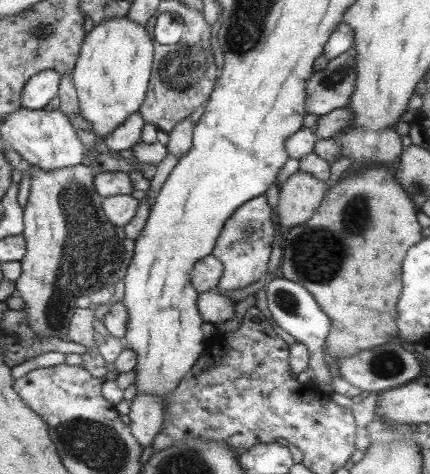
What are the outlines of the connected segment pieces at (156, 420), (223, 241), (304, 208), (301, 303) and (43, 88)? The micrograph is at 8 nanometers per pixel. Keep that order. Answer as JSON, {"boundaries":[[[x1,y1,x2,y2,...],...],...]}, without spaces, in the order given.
{"boundaries":[[[138,393,131,402,131,411,125,418,140,446,152,446,156,434,163,430,165,402,150,393]],[[266,195,246,202,238,208,234,215,226,222,212,254,222,261,224,272,219,285,215,289,218,293,238,290,253,282,264,279,268,270,268,261,272,252,275,230,272,224,272,209,268,204]],[[306,172,290,176,279,188,277,210,282,229,287,232,314,216,328,190,326,181,316,180]],[[276,277,268,282,268,290,266,304,268,310,272,314,272,318,295,340,302,342,308,347,310,351,310,360,308,370,312,372,312,376,316,380,318,386,325,390,326,393,331,393,331,379,332,374,329,371,328,364,324,361,324,345,331,329,331,320,320,309,318,302,314,296,310,294,300,283,293,280,286,280,284,277]],[[45,70,35,74,21,94,21,106,24,109,43,109,52,98,58,96,58,84,61,74,55,70]]]}

